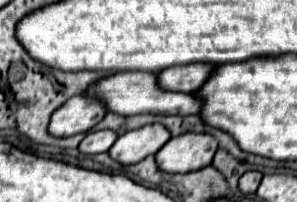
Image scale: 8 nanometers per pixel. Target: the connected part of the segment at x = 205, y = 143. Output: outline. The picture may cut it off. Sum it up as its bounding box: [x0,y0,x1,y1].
[157,133,219,173]

